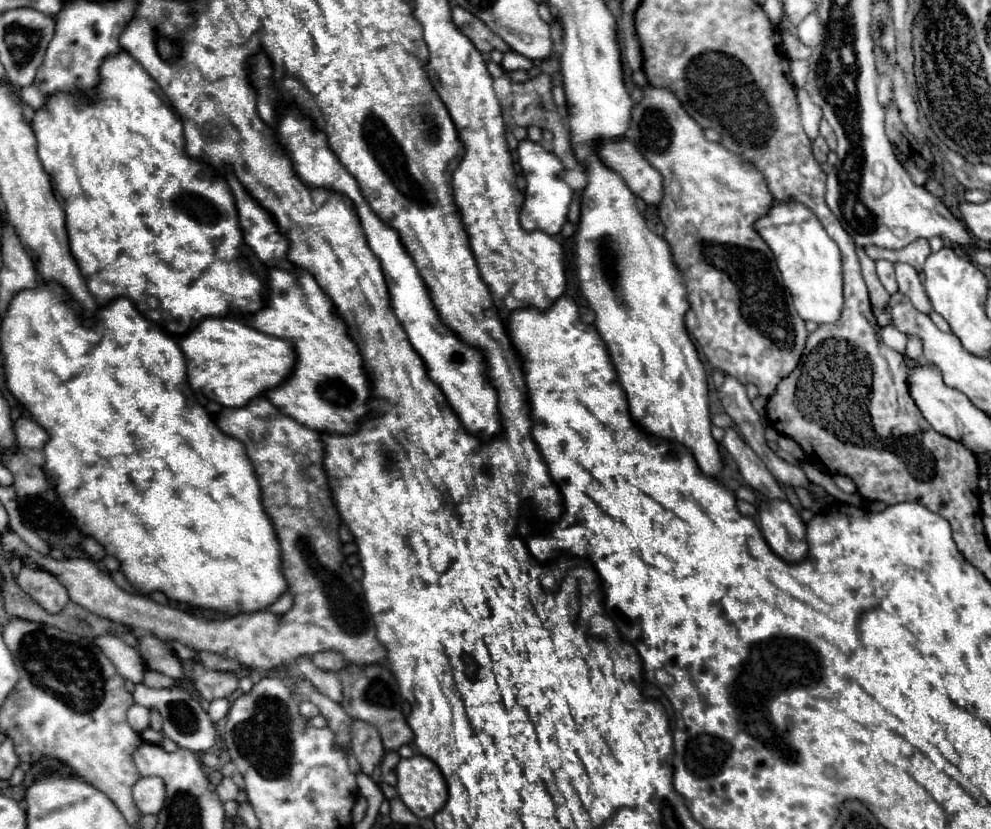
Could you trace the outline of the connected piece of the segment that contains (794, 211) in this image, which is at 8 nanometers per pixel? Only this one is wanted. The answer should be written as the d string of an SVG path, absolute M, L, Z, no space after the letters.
M775 203L773 209L769 211L769 215L765 215L765 217L761 217L761 221L757 221L755 229L761 233L765 243L773 249L777 267L779 267L779 271L783 275L783 281L785 281L785 285L787 285L787 289L793 297L793 303L795 303L795 309L797 309L799 317L803 321L815 321L817 325L835 323L841 315L841 309L843 309L841 255L839 255L837 243L825 233L825 229L821 229L821 223L817 221L817 217L813 217L813 213L809 209L805 209L803 205Z

